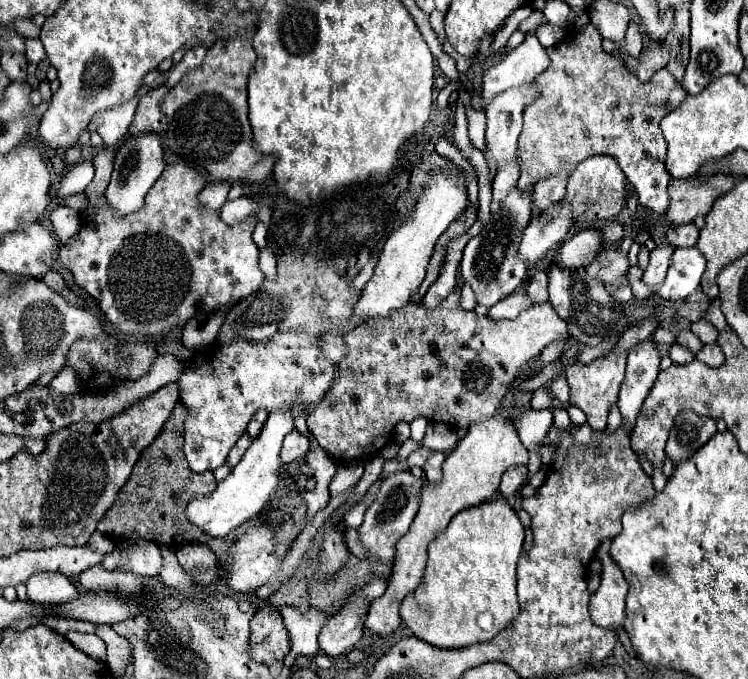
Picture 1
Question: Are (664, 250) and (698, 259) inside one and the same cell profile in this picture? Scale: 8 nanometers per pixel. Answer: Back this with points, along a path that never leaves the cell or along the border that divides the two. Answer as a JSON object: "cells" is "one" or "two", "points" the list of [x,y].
{"cells":"two","points":[[641,279],[650,288],[660,286],[666,279],[670,258],[675,249]]}

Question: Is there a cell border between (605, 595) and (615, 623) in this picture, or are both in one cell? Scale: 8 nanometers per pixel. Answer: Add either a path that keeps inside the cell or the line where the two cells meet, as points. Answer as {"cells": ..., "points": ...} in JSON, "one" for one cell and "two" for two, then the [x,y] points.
{"cells":"one","points":[[614,602]]}

